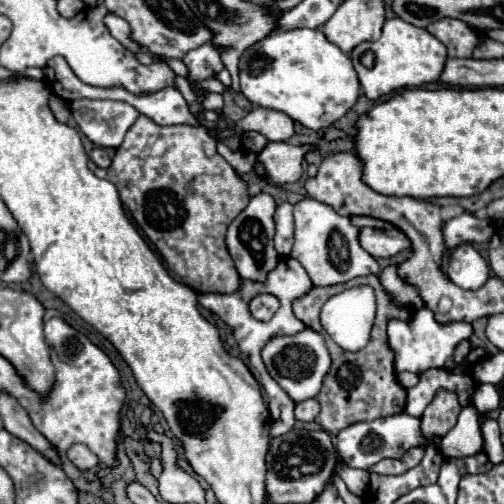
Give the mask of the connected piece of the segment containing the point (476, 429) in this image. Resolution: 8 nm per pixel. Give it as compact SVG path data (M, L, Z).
M468 406L460 412L456 428L452 428L444 438L440 452L444 456L472 456L482 450L482 432L480 432L480 414L474 406Z

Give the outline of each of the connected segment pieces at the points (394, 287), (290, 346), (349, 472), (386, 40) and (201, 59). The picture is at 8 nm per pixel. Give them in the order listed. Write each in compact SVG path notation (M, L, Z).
M388 266L380 272L380 282L386 288L386 292L392 296L392 300L400 306L412 306L414 310L422 308L424 302L420 300L420 294L416 292L414 286L404 284L398 276L396 276L396 266Z
M304 328L304 332L298 332L296 336L270 338L262 350L262 360L270 376L282 386L282 390L294 402L314 398L320 392L322 380L330 368L330 354L328 354L326 342L318 332L312 332L312 328Z
M338 464L336 472L346 482L350 492L354 492L358 496L364 496L366 488L368 488L368 478L370 478L370 474L366 470L354 470L354 468L348 468L346 464Z
M390 18L384 22L382 36L376 42L362 42L350 52L350 60L358 72L360 86L370 100L380 100L400 88L418 88L428 82L436 82L446 62L446 48L428 30L412 26L402 18Z
M204 44L188 52L188 56L184 56L184 64L190 72L188 76L190 84L204 80L204 78L216 77L220 70L224 70L220 50L214 44Z

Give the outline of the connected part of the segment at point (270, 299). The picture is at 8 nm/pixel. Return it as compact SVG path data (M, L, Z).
M258 294L250 300L250 312L256 320L270 320L280 308L280 302L272 294Z

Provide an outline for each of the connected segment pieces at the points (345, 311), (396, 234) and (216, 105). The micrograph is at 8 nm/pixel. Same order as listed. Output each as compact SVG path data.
M344 290L324 304L320 320L328 336L342 350L358 352L368 342L376 316L374 310L362 304L348 304L348 290Z
M360 228L360 244L374 258L392 258L412 246L410 238L396 228Z
M208 92L202 104L206 110L216 110L220 114L220 110L222 110L222 96L217 93Z

